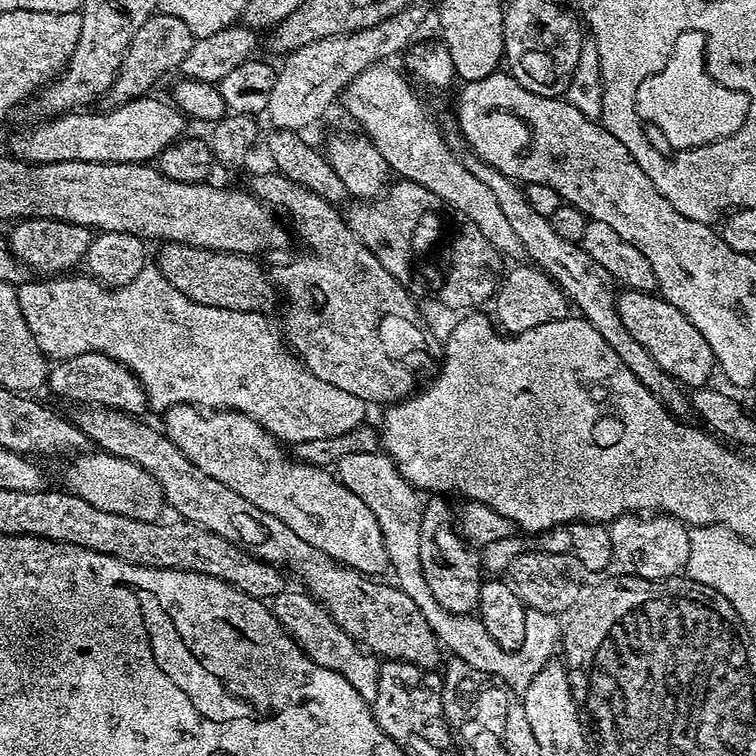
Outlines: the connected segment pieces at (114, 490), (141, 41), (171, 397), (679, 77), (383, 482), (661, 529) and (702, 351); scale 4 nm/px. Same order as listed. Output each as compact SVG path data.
M85 450L69 460L72 461L64 472L68 479L67 491L90 502L90 506L98 506L98 510L106 510L110 514L122 514L126 518L161 519L160 511L166 508L164 491L147 468L103 450Z
M165 12L153 14L146 22L142 22L142 26L138 26L138 34L134 34L130 46L124 51L120 68L106 93L107 103L115 106L149 95L153 91L152 87L167 72L175 73L179 69L182 58L190 54L193 43L192 28L186 26L182 18L174 18Z
M145 266L121 288L107 287L84 274L72 275L76 274L63 278L32 278L16 288L22 318L26 318L34 342L38 342L49 361L101 352L130 369L140 380L147 403L149 400L159 410L167 410L175 404L195 404L205 410L244 412L277 440L292 446L314 442L314 438L338 438L338 434L346 434L365 423L367 416L364 415L370 411L366 401L315 376L288 347L281 333L272 329L267 315L202 306L172 286L156 266Z
M683 32L668 53L662 70L645 78L642 86L638 86L638 94L634 94L636 115L647 125L658 126L673 150L691 150L725 140L746 122L747 94L722 86L708 73L708 64L704 60L705 43L700 32Z
M383 451L363 452L362 454L342 454L342 458L334 465L335 475L366 506L370 506L370 514L378 518L378 526L384 535L384 545L388 551L388 562L395 583L424 611L431 613L437 607L431 596L430 587L426 584L422 565L419 561L419 524L422 509L421 493L413 488L411 482L398 470L395 460Z
M628 513L611 521L608 532L613 548L613 559L627 575L647 580L673 579L687 569L690 538L687 525L667 514Z
M637 290L621 291L617 295L616 305L622 326L626 326L626 330L634 334L634 338L638 338L646 350L650 350L654 362L658 362L658 366L662 366L662 370L666 370L673 380L692 390L703 388L711 381L708 379L712 372L714 376L714 361L710 346L706 338L698 334L698 326L694 326L694 322L690 322L690 318L686 318L678 306L666 302L659 294Z

